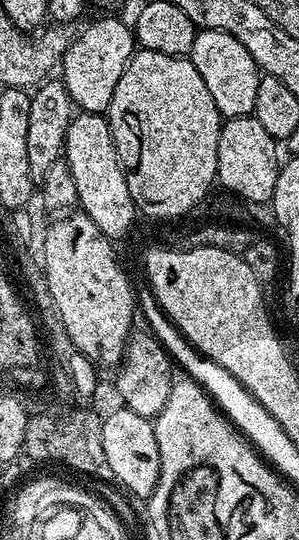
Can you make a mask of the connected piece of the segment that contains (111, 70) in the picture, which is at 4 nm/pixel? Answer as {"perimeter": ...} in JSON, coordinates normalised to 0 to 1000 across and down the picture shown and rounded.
{"perimeter":[[[334,30],[324,41],[308,41],[268,65],[244,69],[227,80],[227,93],[214,98],[207,109],[207,130],[214,122],[214,137],[207,135],[207,150],[214,154],[214,169],[244,191],[271,206],[301,211],[348,211],[358,206],[368,185],[381,185],[381,161],[395,156],[395,148],[408,148],[408,133],[421,133],[421,119],[438,111],[448,94],[458,91],[462,80],[448,69],[448,56],[438,46],[428,48],[395,35],[375,33],[388,30]]]}

